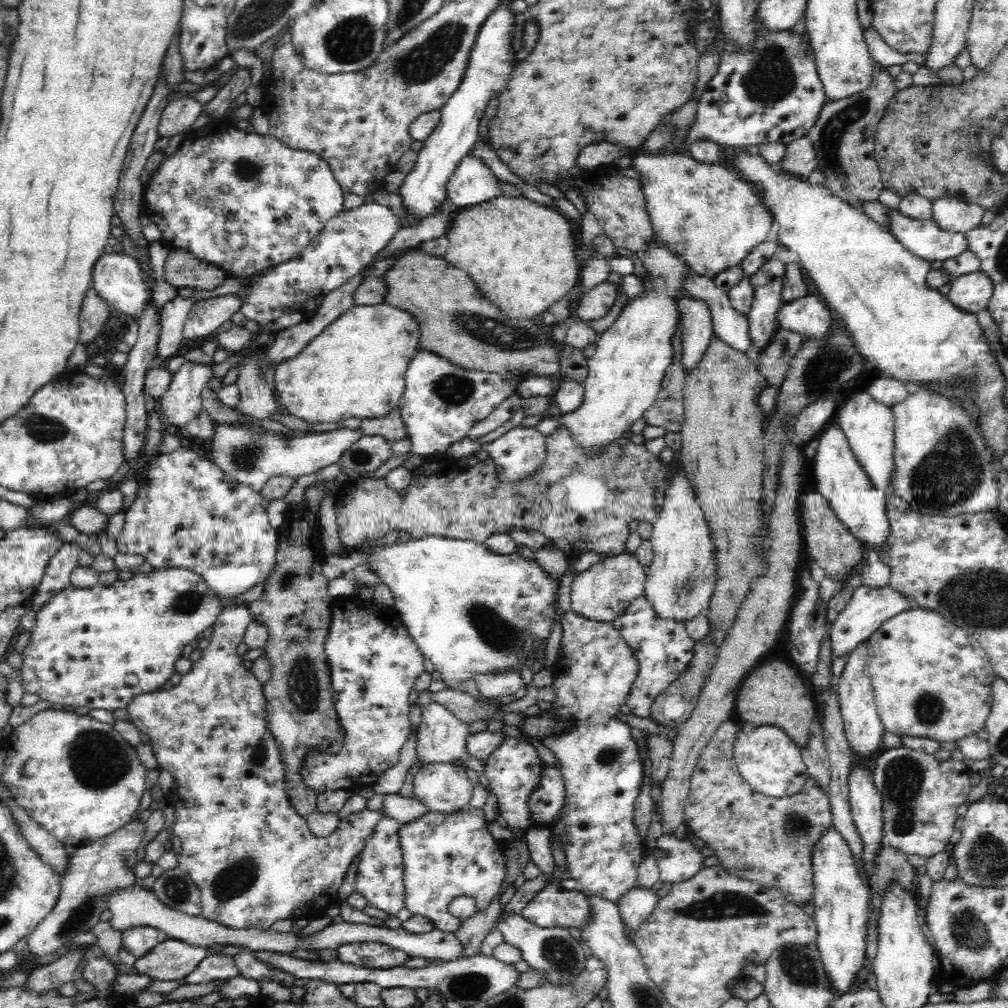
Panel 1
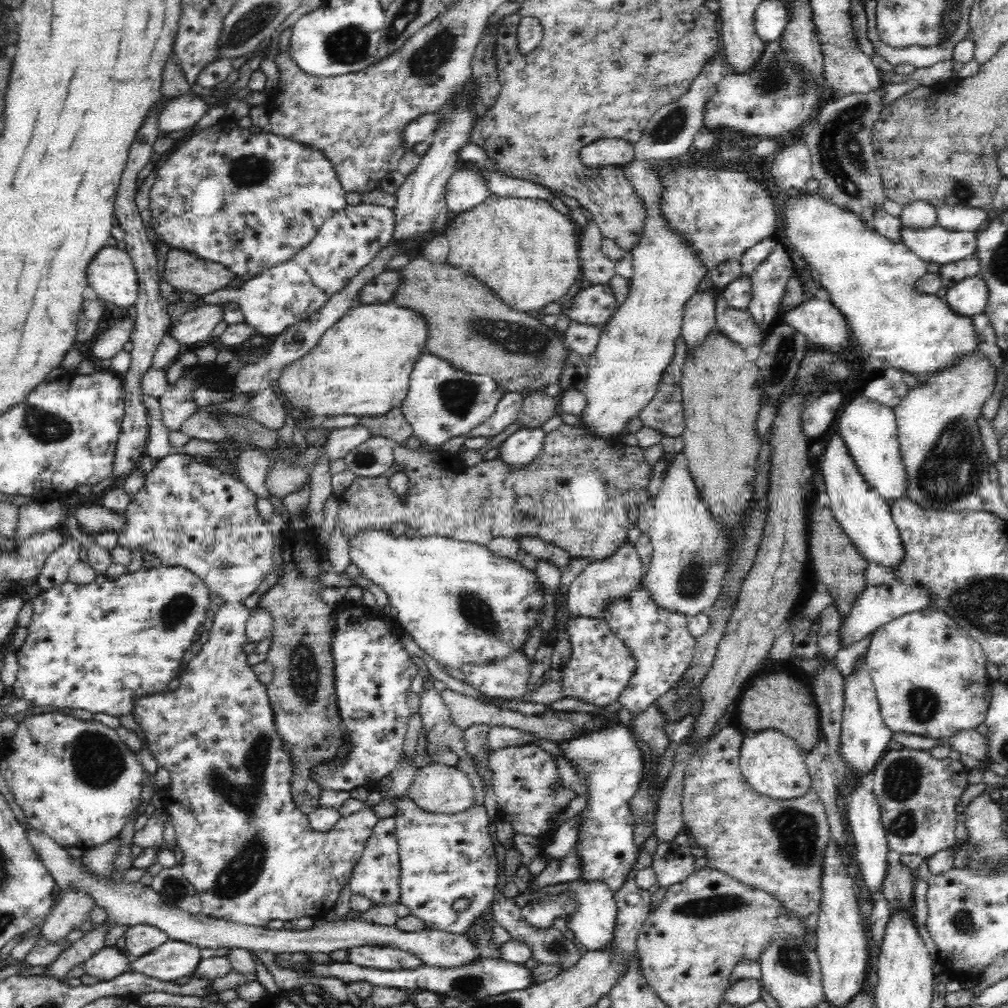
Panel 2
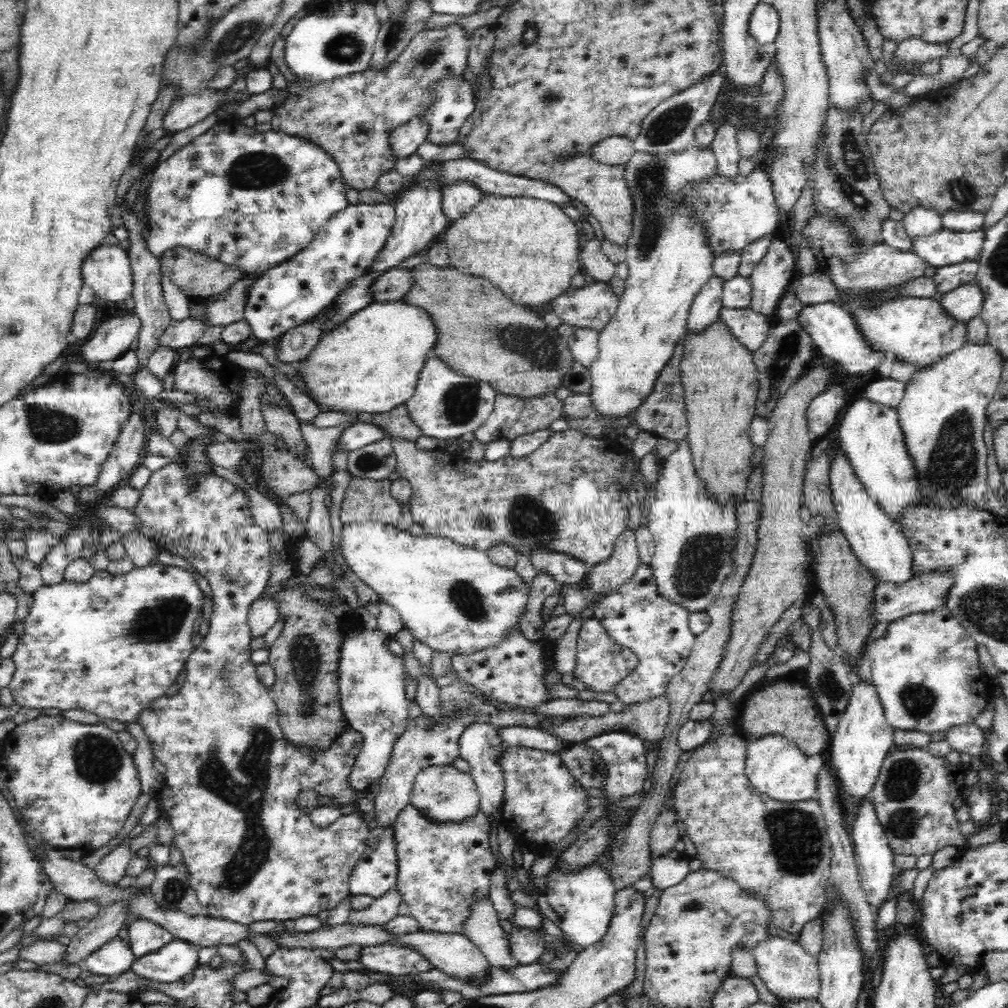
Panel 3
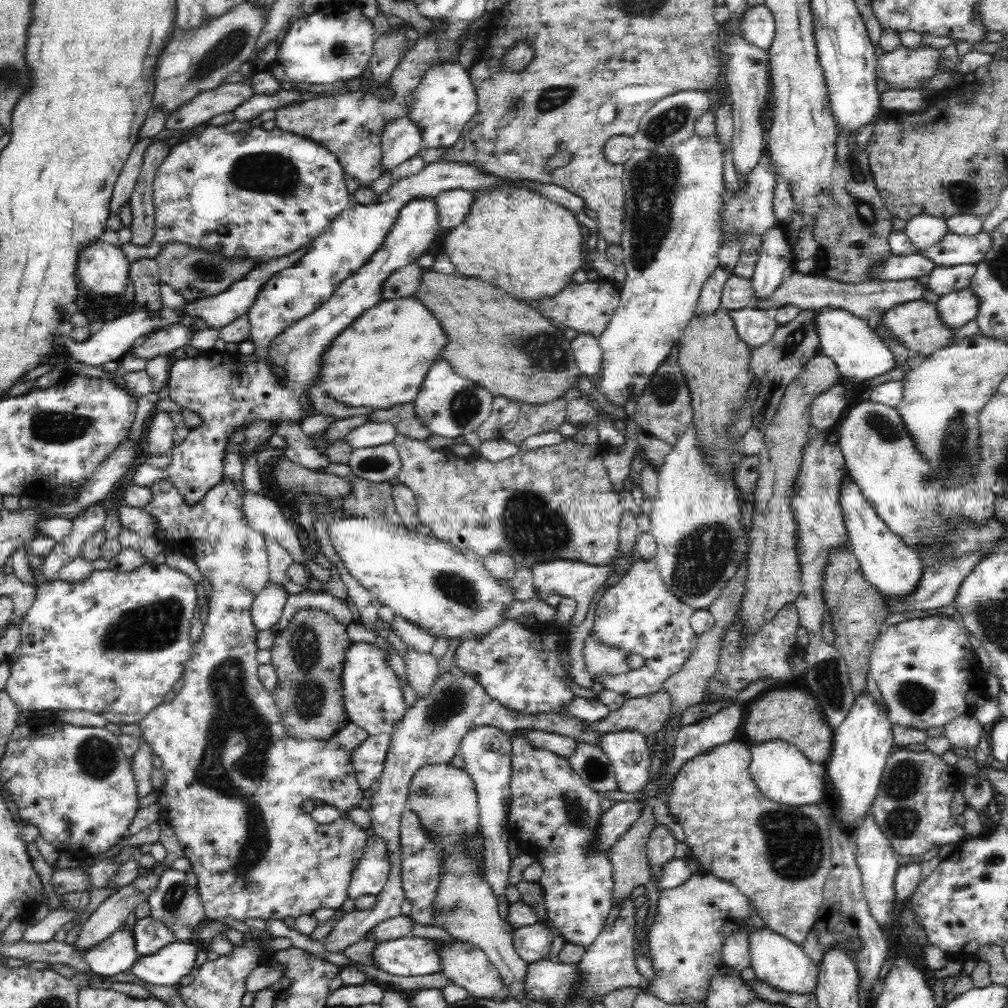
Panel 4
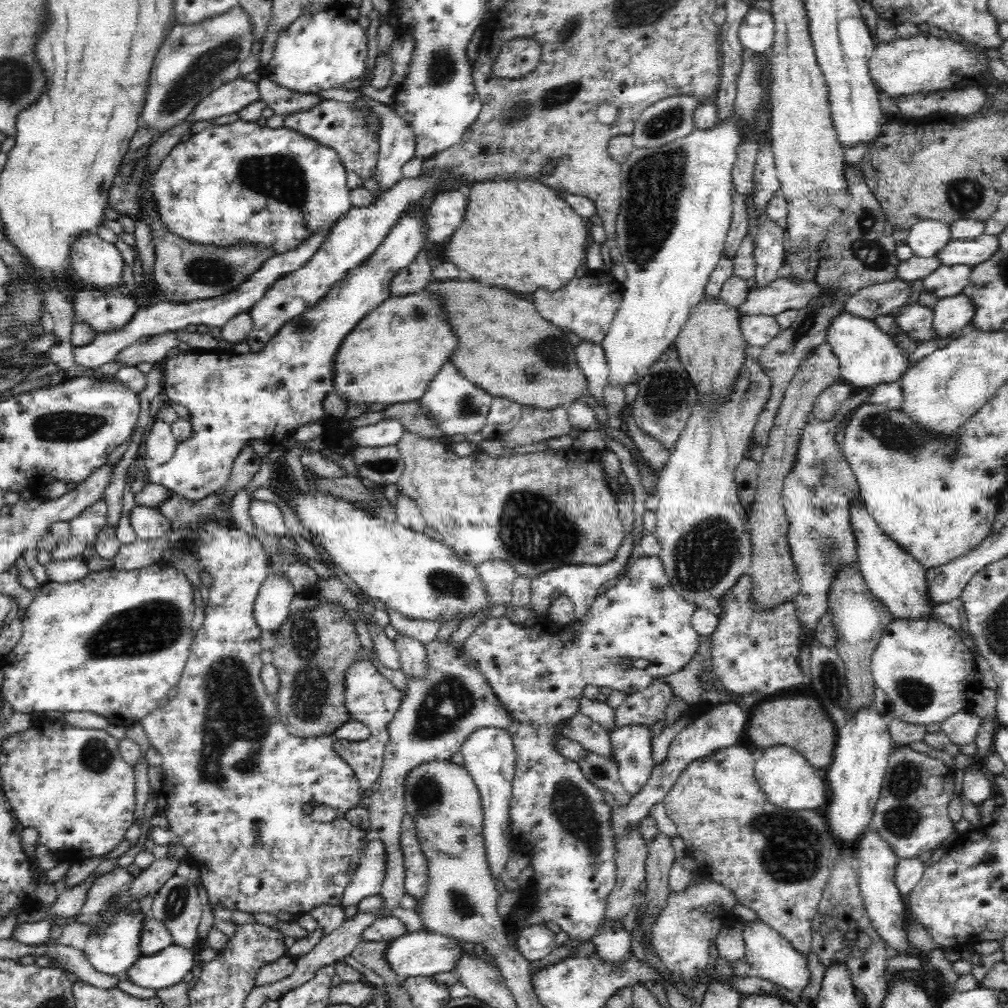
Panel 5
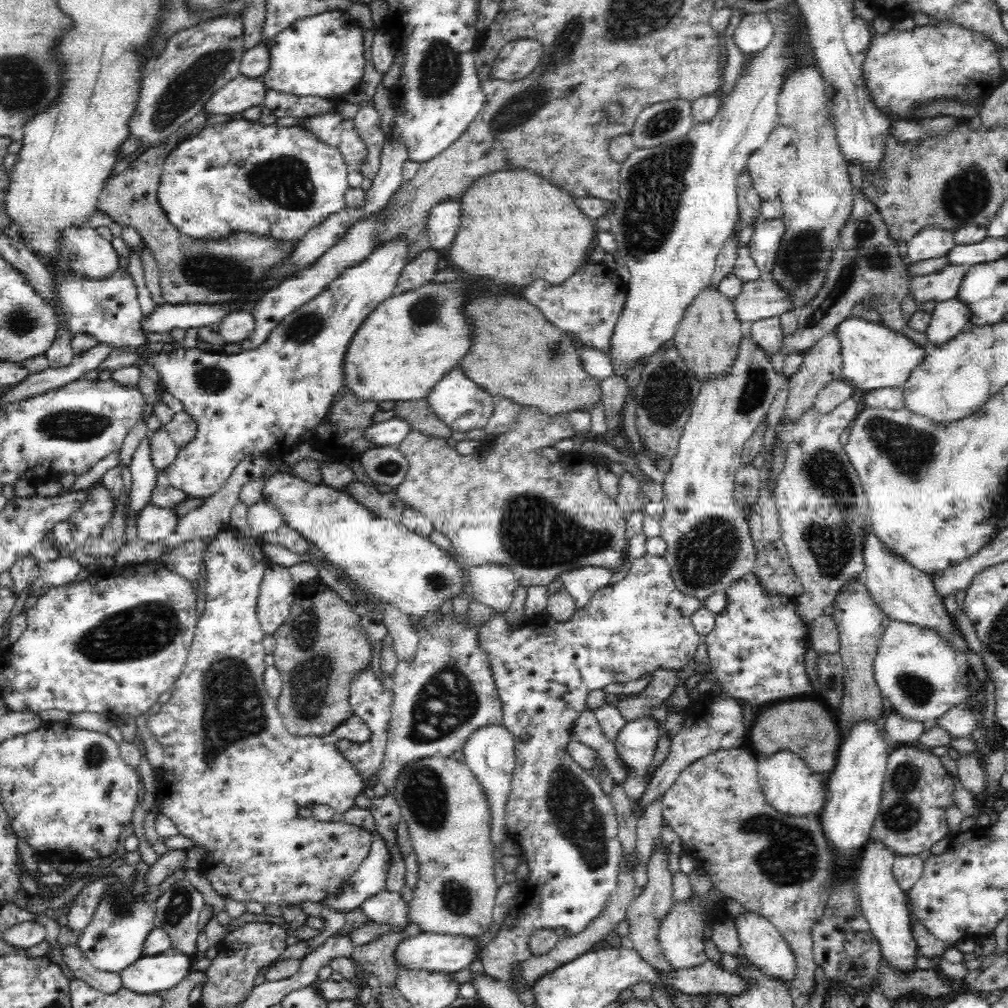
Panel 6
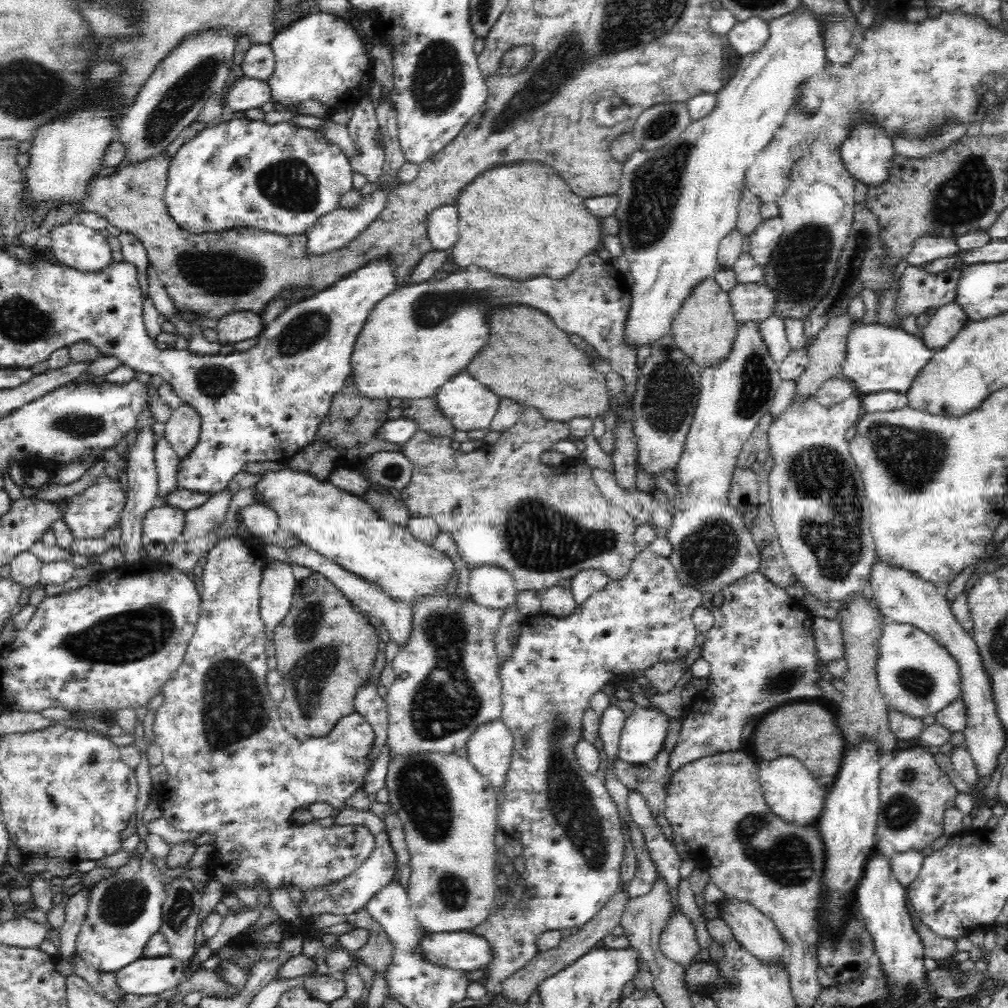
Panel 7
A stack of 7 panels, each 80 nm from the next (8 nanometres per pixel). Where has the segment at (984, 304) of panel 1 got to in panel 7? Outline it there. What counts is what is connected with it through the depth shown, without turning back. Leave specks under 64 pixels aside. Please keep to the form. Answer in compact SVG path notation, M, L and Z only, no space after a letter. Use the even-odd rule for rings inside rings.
M956 302L942 306L930 317L929 326L922 329L924 345L929 349L941 349L949 344L970 320Z

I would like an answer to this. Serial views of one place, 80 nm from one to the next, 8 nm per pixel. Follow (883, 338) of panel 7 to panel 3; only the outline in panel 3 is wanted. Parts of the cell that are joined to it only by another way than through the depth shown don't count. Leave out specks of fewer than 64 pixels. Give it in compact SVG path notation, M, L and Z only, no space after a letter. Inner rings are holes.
M824 302L808 307L803 306L797 314L796 320L799 326L811 336L813 345L816 345L822 357L829 361L834 360L848 374L864 374L868 370L874 370L884 360L884 353L869 347L864 335L861 334L860 327L857 327L856 318L850 315L842 305Z

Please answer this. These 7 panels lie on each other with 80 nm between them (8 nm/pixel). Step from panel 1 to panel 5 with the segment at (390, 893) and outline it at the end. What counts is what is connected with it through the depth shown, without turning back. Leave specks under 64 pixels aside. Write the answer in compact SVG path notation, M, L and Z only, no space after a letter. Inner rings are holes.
M371 837L363 853L363 860L352 875L343 897L341 907L358 905L362 898L378 895L381 891L387 869L387 855L383 843Z

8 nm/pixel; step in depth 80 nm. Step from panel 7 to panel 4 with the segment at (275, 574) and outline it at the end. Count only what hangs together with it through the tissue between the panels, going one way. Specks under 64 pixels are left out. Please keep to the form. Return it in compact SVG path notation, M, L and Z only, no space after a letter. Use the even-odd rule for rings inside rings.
M268 583L256 596L251 604L250 618L254 623L256 632L270 630L278 624L280 614L289 596L286 589L280 585Z

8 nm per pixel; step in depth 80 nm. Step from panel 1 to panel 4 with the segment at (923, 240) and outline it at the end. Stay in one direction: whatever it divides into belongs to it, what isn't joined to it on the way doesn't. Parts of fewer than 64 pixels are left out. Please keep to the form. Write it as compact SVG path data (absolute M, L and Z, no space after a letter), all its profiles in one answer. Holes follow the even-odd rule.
M982 230L972 236L946 232L940 242L930 244L928 248L917 250L924 257L932 259L935 266L958 266L959 264L976 265L984 252L990 248L990 233Z

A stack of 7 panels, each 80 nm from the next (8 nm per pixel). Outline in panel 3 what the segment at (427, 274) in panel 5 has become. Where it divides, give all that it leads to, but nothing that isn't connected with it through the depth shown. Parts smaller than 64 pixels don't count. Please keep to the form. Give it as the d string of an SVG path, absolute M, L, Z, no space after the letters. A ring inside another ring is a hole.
M395 267L380 274L368 291L373 294L373 302L400 301L412 286L412 271L409 268Z

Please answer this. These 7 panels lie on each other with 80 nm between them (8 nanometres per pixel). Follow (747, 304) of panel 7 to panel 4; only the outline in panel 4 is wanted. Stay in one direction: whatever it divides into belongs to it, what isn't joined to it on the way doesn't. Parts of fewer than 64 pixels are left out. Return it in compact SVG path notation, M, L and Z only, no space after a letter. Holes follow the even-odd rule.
M794 271L790 278L783 279L774 294L766 299L766 302L757 302L754 298L752 307L772 314L786 304L792 304L802 311L820 310L825 307L843 309L858 318L863 318L872 328L875 328L884 312L898 304L921 302L927 291L929 291L927 284L920 283L918 279L882 282L870 280L848 285L821 275L803 275Z

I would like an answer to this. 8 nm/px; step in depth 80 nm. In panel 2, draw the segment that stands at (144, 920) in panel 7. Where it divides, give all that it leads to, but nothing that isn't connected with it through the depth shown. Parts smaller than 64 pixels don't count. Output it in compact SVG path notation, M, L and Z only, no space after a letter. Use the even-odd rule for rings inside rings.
M103 947L84 962L84 972L98 981L109 981L126 972L132 959L116 947Z

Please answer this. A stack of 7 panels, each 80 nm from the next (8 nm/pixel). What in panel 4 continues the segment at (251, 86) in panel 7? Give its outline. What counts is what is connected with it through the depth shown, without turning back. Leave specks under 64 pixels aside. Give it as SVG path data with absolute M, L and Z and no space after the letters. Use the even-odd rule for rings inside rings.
M246 82L222 84L201 94L183 105L170 117L166 116L165 128L174 130L192 129L209 122L222 112L232 112L255 93Z

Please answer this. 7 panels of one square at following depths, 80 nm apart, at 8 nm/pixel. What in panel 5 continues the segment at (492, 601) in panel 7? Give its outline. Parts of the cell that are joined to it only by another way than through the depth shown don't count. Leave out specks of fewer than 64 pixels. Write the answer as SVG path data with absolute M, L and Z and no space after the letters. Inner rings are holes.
M486 560L477 566L477 571L495 604L508 604L512 584L517 577L514 567L506 560Z

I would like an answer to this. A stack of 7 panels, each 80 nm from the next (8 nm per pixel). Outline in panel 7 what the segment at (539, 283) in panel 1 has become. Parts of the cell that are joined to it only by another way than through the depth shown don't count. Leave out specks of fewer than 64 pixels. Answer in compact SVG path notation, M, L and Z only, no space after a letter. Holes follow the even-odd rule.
M522 161L500 165L493 167L492 170L484 171L484 174L472 179L472 182L460 191L455 205L459 212L459 234L454 246L451 246L452 260L461 268L476 264L476 266L484 266L484 270L492 270L492 274L508 274L508 278L532 278L532 274L552 274L552 279L563 279L573 270L576 270L581 258L596 252L596 248L600 244L600 236L602 236L600 234L601 224L598 224L596 216L584 207L584 202L578 195L572 193L564 178L560 177L560 174L556 174L556 170L552 167L540 165L536 162Z

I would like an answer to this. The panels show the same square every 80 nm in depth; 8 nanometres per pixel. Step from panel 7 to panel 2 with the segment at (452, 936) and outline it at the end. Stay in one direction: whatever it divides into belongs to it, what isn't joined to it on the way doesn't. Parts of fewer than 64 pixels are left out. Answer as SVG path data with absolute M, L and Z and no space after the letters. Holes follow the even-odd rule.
M352 946L346 948L349 963L366 968L382 970L400 970L400 968L416 968L422 960L409 952L386 946Z

